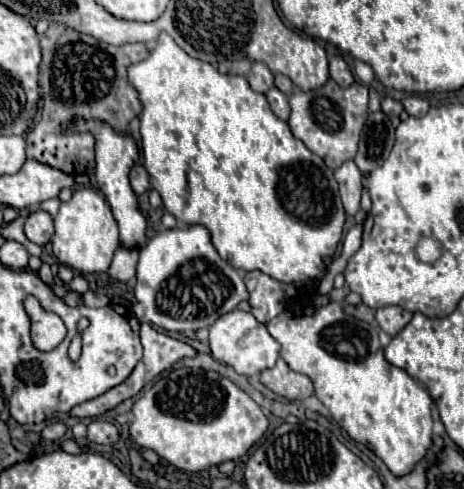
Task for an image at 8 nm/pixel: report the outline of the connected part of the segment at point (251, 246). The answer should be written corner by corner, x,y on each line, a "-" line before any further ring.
161,34
157,44
153,46
153,50
149,52
149,56
139,64
129,66
129,82
137,88
139,98
143,102
143,112
141,112
143,166
149,172
151,188
155,188
161,194
161,200
163,200
163,206
167,208
167,212
171,212
183,224
203,224
211,232
213,244
215,244
215,250
219,252
219,256
237,270
239,268
245,272
259,270
259,272
267,274
269,278
283,282
283,284
315,280
327,272
329,264
325,260
331,260
335,256
337,244
343,238
343,224
345,224
345,216
347,216
341,196
339,196
339,184
335,182
333,170
319,156
309,152
307,146
291,134
289,124
285,120
277,118
271,112
265,96
251,90
247,78
233,76
233,74
219,74
211,64
187,56
169,34

